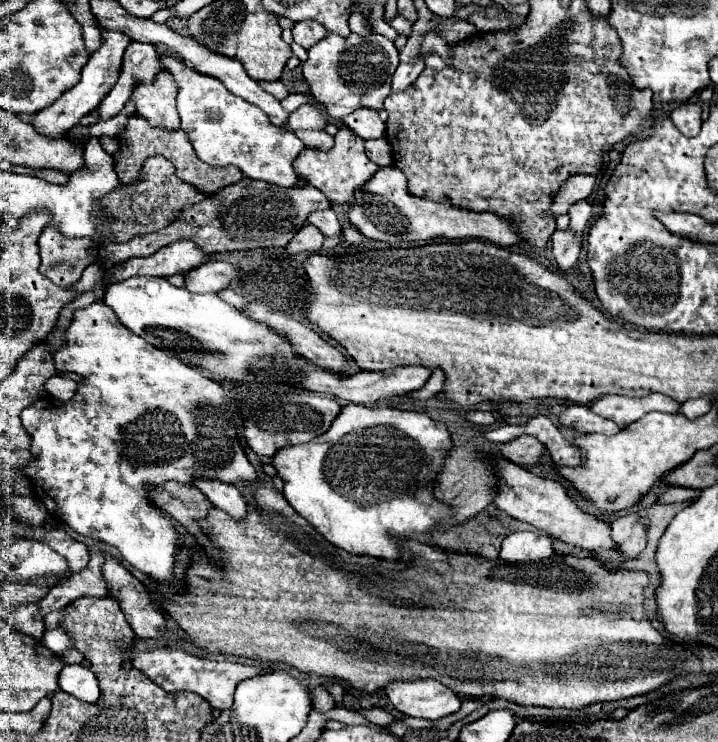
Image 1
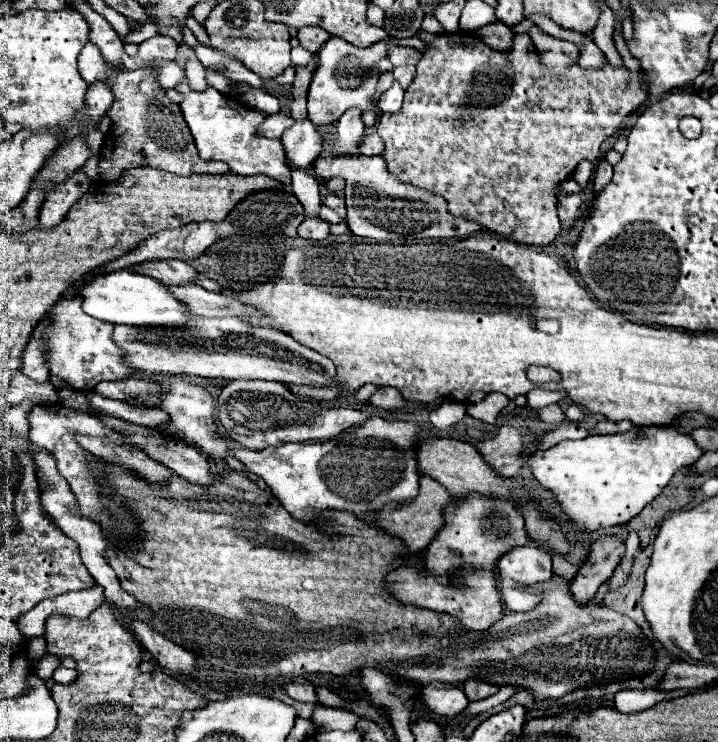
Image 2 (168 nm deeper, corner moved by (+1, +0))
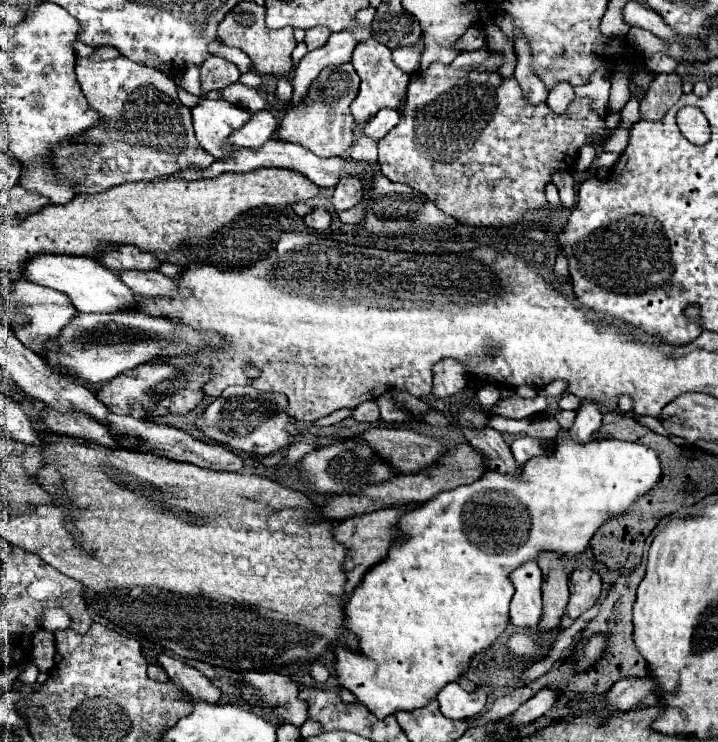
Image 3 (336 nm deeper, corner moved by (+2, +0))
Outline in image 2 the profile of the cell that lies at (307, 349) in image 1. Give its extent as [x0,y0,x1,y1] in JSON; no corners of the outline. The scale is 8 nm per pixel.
[167,284,255,318]

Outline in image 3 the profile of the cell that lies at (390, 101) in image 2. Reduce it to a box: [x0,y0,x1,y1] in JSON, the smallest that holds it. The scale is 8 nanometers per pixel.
[364,108,400,140]

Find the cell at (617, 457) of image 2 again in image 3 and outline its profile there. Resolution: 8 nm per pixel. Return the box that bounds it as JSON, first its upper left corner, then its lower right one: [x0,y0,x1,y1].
[336,430,662,720]

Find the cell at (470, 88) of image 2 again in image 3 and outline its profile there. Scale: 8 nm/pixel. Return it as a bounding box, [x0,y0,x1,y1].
[378,48,608,226]

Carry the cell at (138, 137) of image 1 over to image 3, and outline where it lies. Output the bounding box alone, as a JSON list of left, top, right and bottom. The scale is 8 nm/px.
[58,56,214,194]

